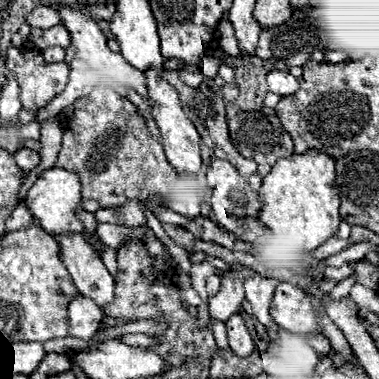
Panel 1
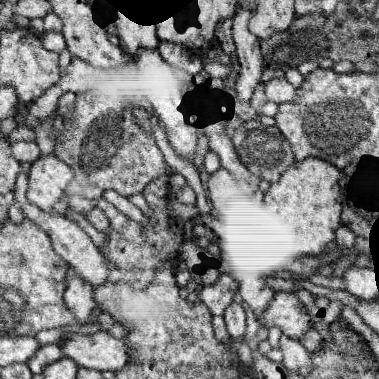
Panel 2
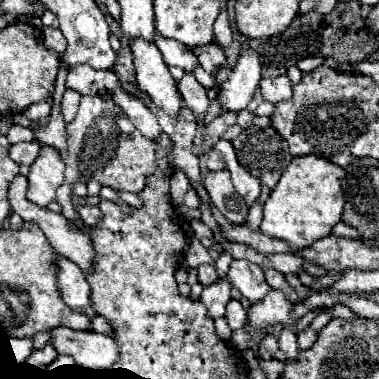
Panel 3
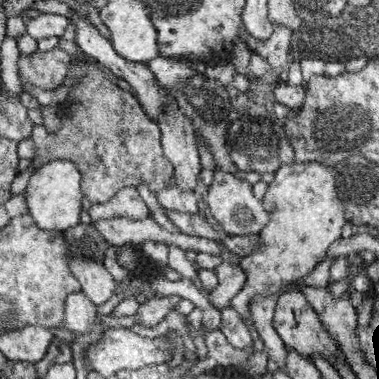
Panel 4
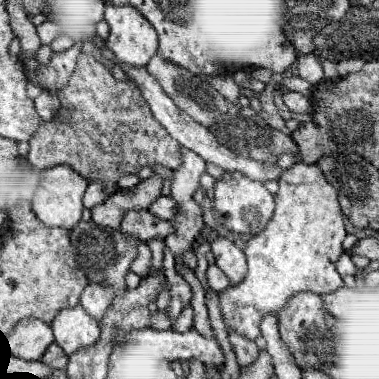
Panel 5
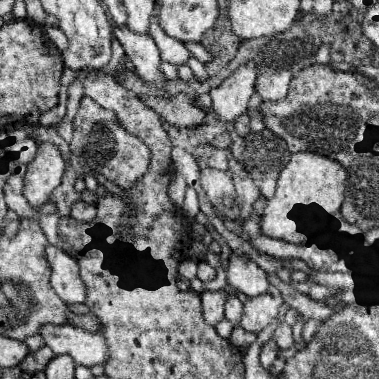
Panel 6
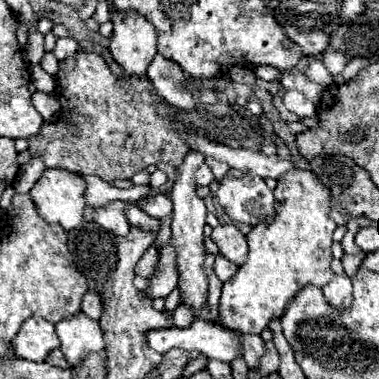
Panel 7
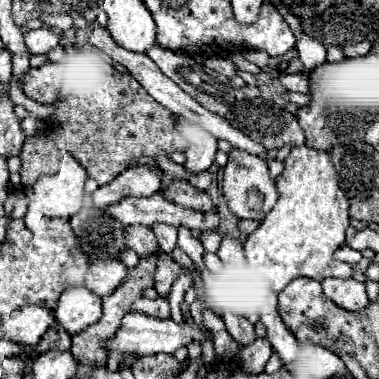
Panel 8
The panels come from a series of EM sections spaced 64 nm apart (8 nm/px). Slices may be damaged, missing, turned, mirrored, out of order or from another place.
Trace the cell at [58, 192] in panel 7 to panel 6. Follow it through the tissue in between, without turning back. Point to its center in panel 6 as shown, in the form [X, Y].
[47, 171]

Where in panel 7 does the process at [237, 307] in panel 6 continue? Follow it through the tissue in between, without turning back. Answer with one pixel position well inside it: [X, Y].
[254, 348]

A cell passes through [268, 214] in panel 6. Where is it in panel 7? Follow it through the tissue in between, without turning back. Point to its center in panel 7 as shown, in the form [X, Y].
[296, 245]

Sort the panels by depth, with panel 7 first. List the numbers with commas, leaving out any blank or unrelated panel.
7, 5, 8, 4, 1, 2, 3, 6

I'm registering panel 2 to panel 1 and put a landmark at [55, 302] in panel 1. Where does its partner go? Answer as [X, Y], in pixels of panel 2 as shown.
[53, 292]

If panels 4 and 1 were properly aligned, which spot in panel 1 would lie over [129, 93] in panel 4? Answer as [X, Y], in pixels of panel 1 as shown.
[134, 102]

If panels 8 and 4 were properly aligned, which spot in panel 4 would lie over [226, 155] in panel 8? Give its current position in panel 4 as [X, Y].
[211, 178]

